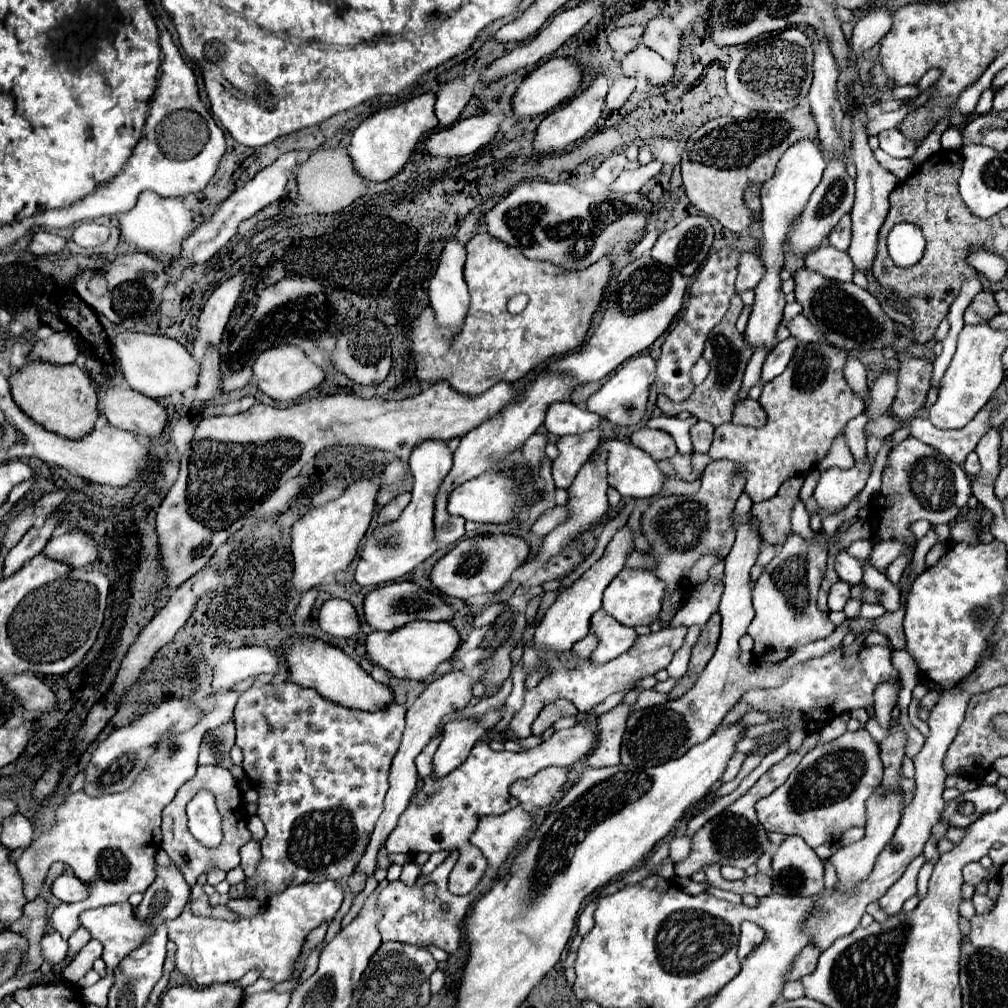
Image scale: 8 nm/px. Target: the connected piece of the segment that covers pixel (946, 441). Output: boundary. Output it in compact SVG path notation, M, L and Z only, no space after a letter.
M991 400L985 404L979 414L961 430L939 430L927 418L913 418L909 424L909 432L913 438L929 444L931 448L945 454L949 460L963 464L965 456L975 450L977 442L993 428L991 416L999 410L999 400Z

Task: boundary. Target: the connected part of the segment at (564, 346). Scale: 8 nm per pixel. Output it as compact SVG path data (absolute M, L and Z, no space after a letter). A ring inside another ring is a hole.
M487 232L475 234L467 244L467 264L465 264L465 282L469 286L471 304L467 318L463 322L461 332L455 334L455 340L447 340L443 336L443 328L435 324L435 316L431 308L421 308L419 316L411 322L411 338L409 338L409 356L415 364L417 382L425 388L427 384L437 384L439 380L447 380L451 388L463 392L465 396L479 396L487 392L487 388L495 386L497 382L511 382L515 384L523 376L527 376L537 366L545 364L553 356L563 356L575 348L579 348L587 336L591 326L593 314L599 310L603 300L603 292L611 280L611 266L613 260L605 256L603 260L591 264L585 270L567 272L553 264L541 260L529 260L519 250L507 246L505 242L493 238ZM527 294L529 304L521 314L509 314L507 302L517 296Z

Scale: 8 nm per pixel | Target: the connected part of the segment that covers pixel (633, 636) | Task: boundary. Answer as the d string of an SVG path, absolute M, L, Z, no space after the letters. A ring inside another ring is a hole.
M603 608L599 612L595 612L595 616L591 616L589 632L595 634L599 640L597 648L591 652L591 658L589 658L593 664L605 664L605 662L621 656L639 638L633 628L627 628L627 626L615 622L611 616L607 616L607 612Z

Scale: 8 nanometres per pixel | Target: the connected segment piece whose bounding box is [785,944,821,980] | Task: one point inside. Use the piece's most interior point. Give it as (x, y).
(805, 963)

